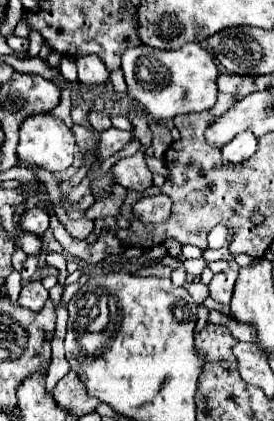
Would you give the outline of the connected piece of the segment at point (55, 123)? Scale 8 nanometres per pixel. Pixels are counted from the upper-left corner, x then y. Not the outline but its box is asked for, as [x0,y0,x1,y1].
[17,115,75,171]

